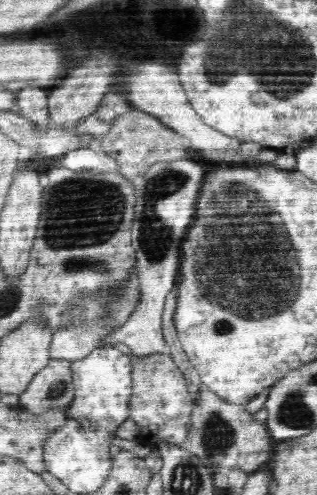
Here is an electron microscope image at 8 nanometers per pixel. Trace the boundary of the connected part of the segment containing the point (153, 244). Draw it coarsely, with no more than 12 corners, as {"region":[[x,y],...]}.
{"region":[[157,162],[135,183],[141,297],[102,340],[169,353],[161,332],[205,172]]}

